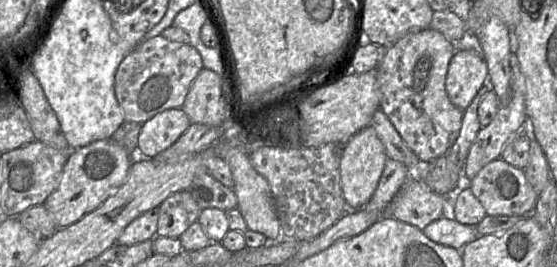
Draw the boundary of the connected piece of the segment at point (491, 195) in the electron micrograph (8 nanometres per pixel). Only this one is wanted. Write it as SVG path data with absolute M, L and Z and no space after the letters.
M502 158L485 165L477 175L467 182L474 196L491 216L529 216L537 206L539 195L525 176L525 169L519 169Z

